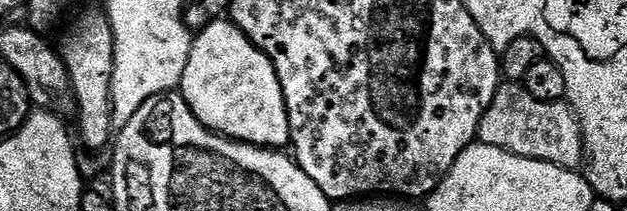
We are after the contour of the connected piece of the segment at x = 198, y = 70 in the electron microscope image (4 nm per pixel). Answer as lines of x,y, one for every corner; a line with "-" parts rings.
219,20
197,31
190,43
180,93
200,124
223,138
263,148
290,146
290,121
278,73
269,56
233,21

